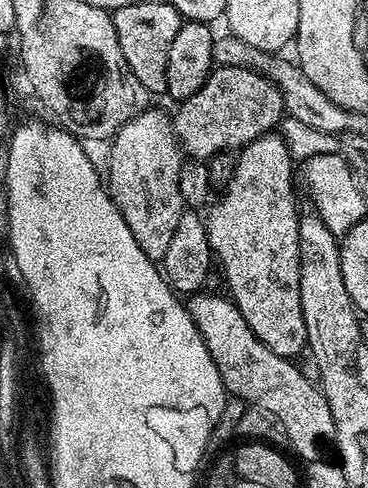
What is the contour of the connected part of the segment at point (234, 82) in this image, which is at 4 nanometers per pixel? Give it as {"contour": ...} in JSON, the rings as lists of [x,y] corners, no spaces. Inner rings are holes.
{"contour":[[[229,65],[213,68],[208,74],[206,83],[202,83],[202,87],[194,91],[190,99],[179,102],[177,109],[180,110],[171,114],[172,130],[176,133],[176,140],[180,142],[181,150],[192,159],[207,159],[228,150],[239,151],[254,139],[273,132],[277,128],[276,124],[286,117],[282,95],[269,77]]]}

